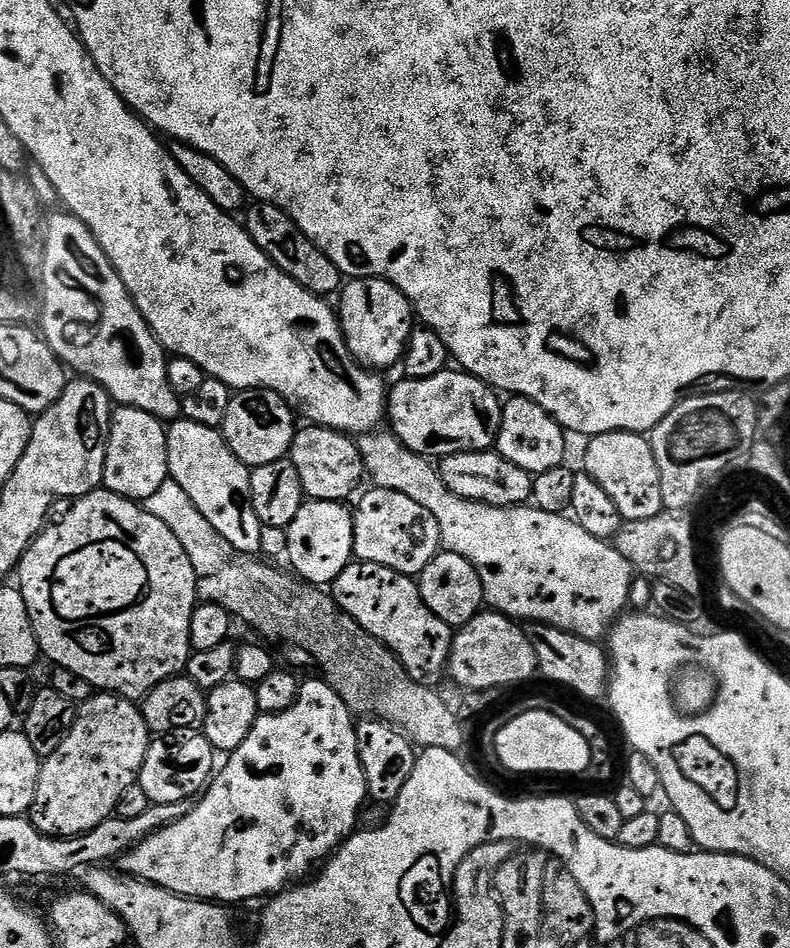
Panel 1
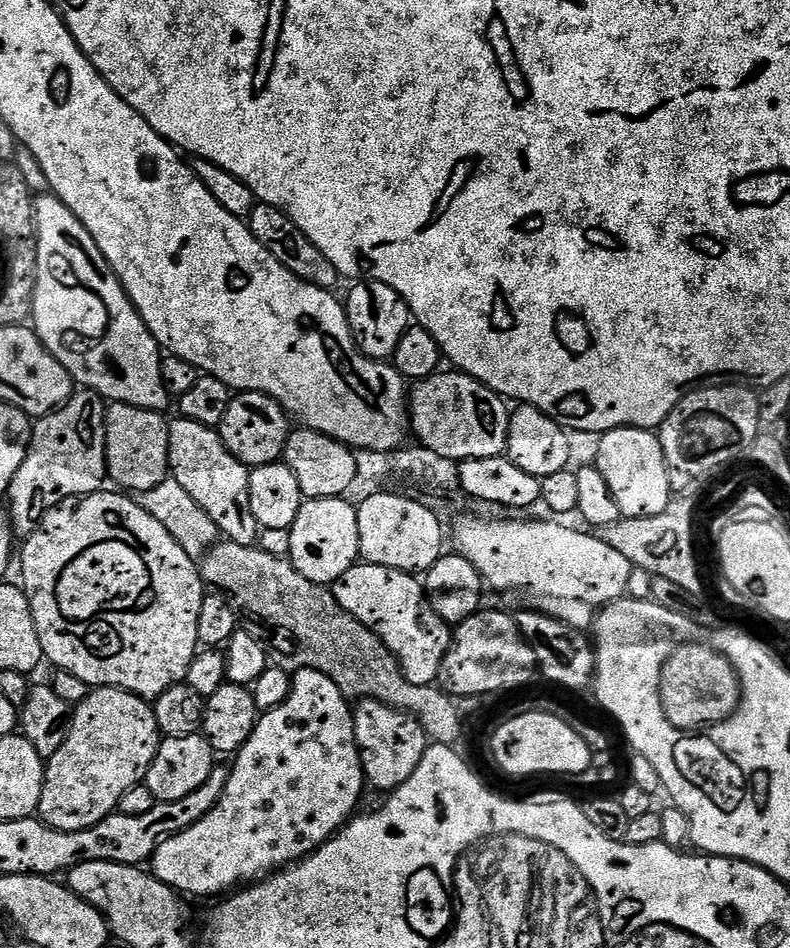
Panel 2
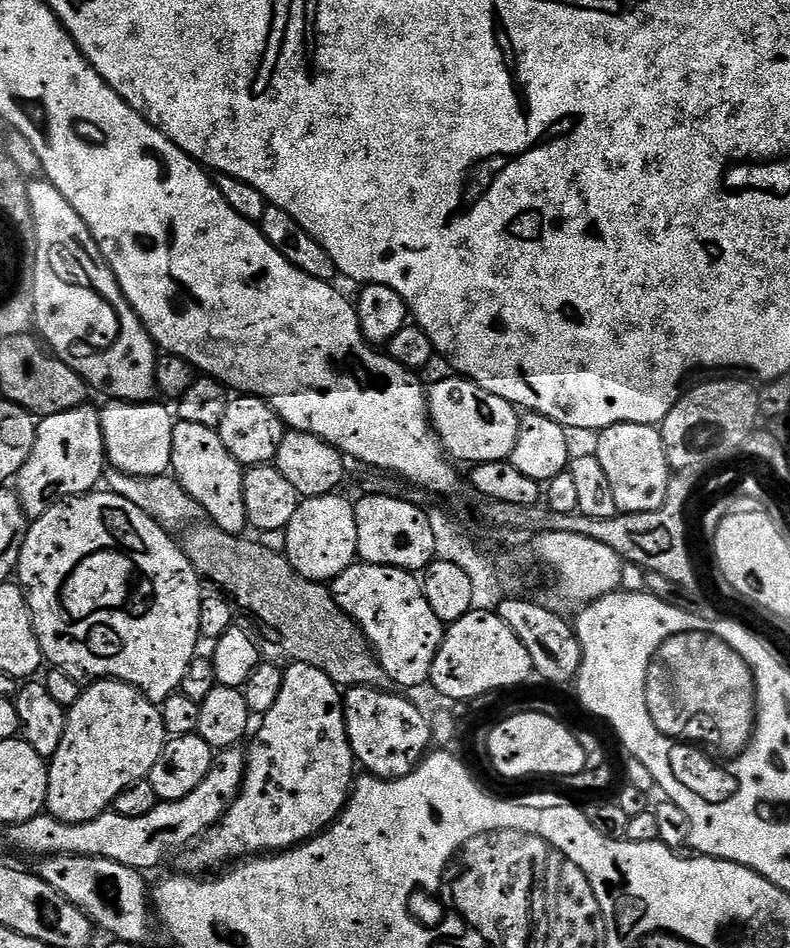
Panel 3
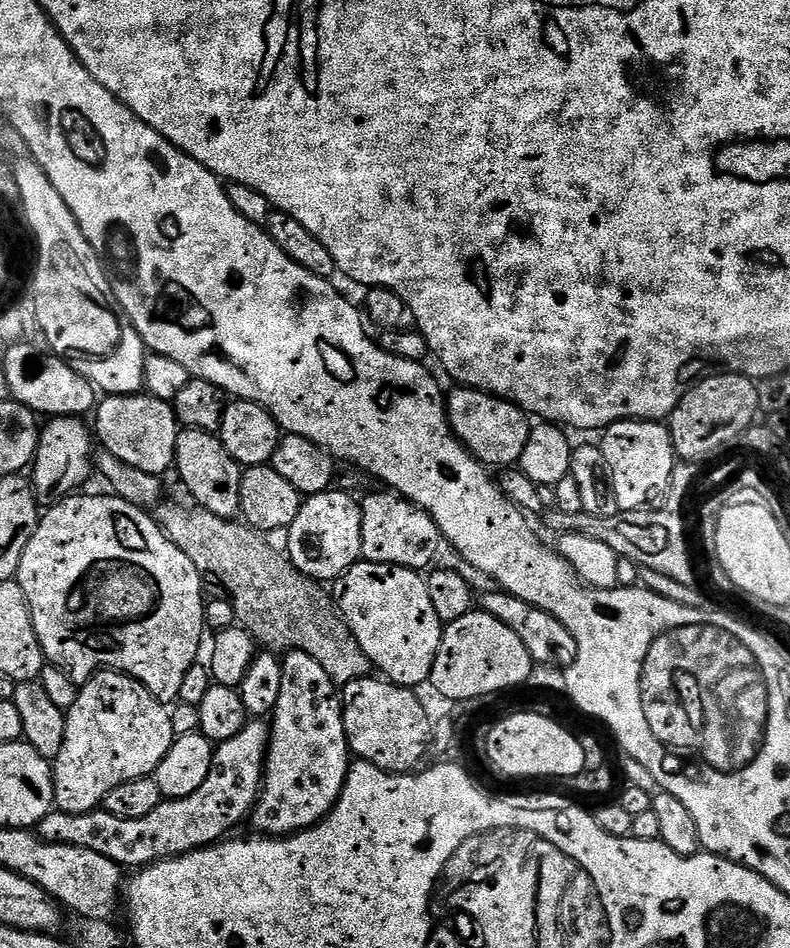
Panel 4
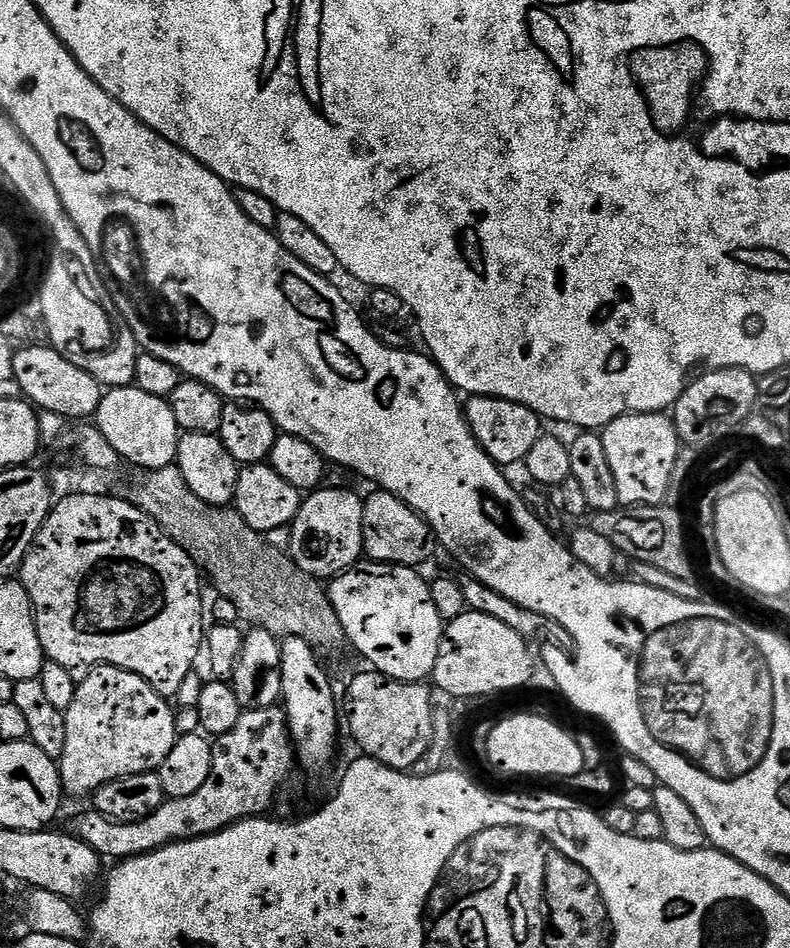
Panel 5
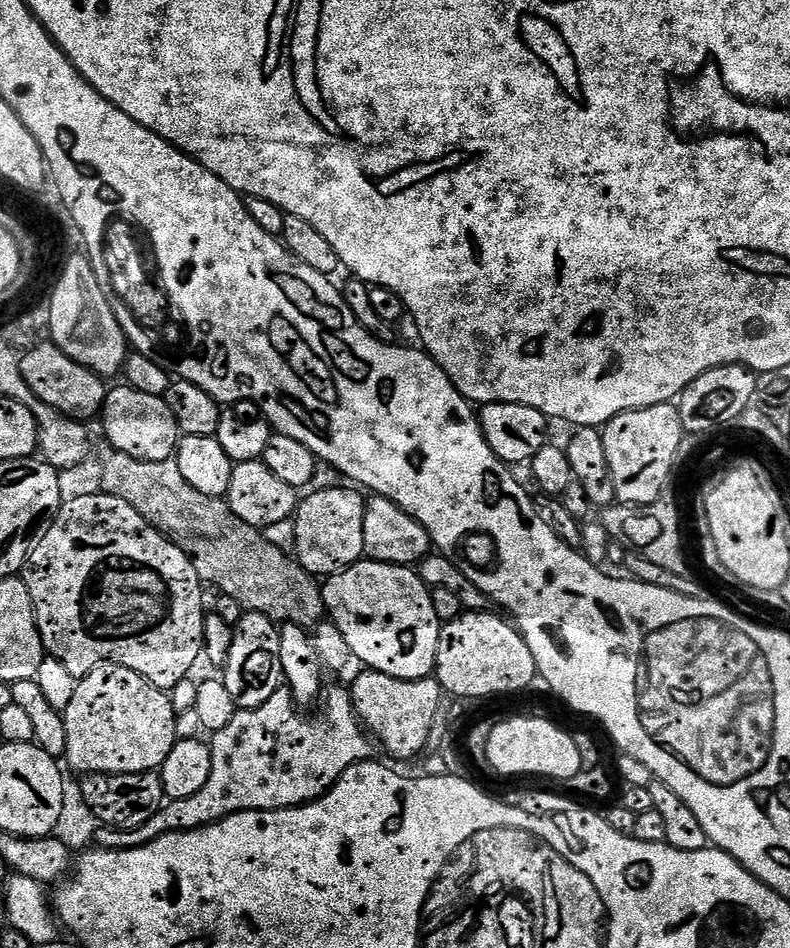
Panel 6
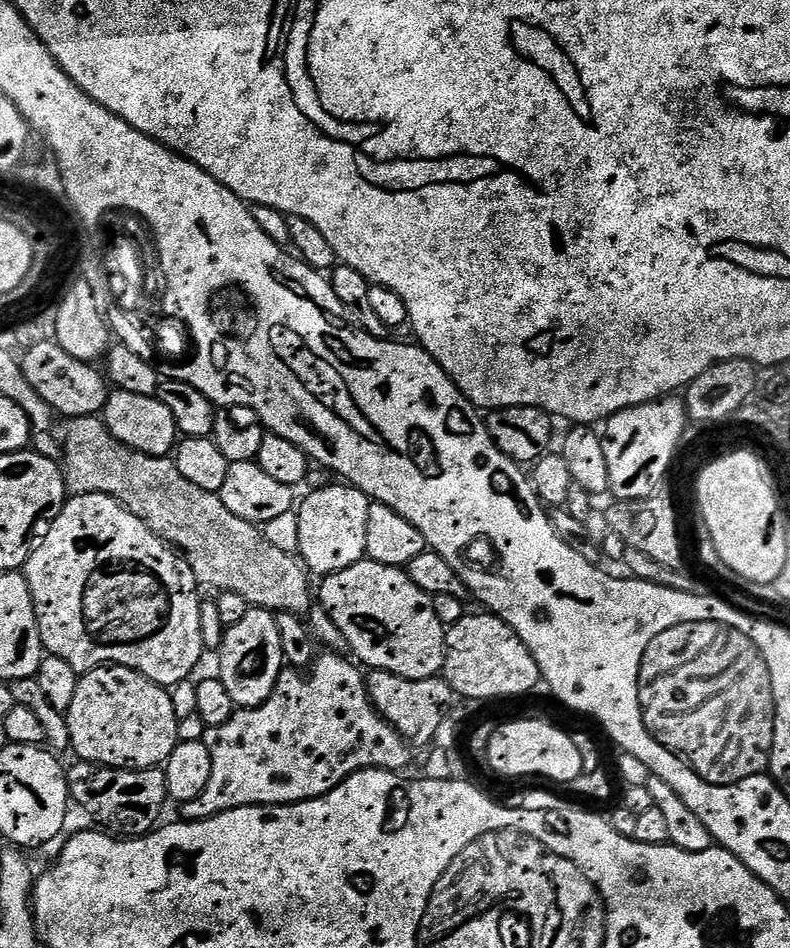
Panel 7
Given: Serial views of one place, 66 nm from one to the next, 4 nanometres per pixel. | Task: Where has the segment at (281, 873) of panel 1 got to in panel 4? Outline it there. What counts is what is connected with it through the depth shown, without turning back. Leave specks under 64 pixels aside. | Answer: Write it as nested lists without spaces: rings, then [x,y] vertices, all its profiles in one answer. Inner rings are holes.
[[[289,651],[283,657],[280,669],[282,670],[282,694],[278,694],[276,708],[270,717],[268,751],[264,758],[264,782],[260,786],[260,796],[256,800],[256,805],[253,806],[250,813],[250,824],[252,822],[253,826],[256,827],[253,829],[257,833],[275,837],[290,836],[293,832],[300,832],[303,828],[313,828],[319,820],[323,820],[328,815],[328,811],[338,802],[350,767],[350,753],[346,742],[346,730],[342,722],[342,706],[340,705],[342,696],[338,691],[338,686],[330,678],[330,674],[326,674],[326,670],[322,670],[322,666],[318,666],[318,662],[314,662],[314,658],[310,658],[310,654],[305,652]]]

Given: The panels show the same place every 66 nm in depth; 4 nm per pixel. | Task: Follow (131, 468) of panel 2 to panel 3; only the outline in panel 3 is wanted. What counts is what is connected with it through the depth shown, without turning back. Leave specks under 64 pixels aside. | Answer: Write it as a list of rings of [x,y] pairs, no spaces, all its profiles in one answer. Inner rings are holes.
[[[112,400],[108,405],[103,405],[100,408],[100,425],[102,426],[102,438],[104,439],[104,454],[107,463],[111,465],[117,472],[124,472],[127,476],[163,476],[172,467],[172,425],[174,423],[174,416],[171,411],[168,412],[163,408],[163,403],[145,402],[143,404],[133,404],[130,400]]]

